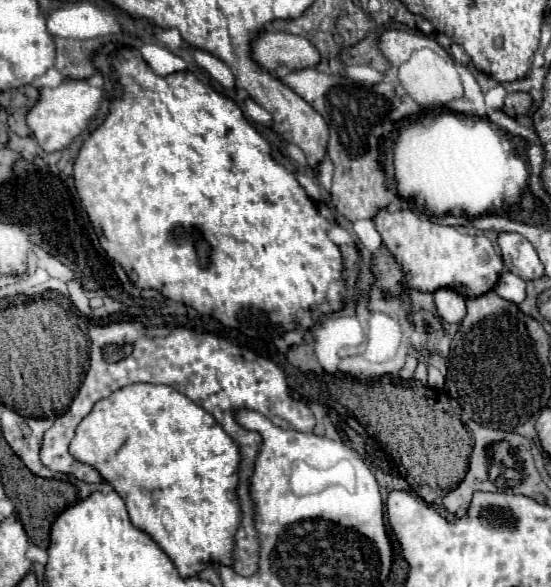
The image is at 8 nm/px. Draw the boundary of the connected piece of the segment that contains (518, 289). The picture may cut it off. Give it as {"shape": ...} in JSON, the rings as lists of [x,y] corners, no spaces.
{"shape":[[[504,271],[494,287],[494,291],[502,297],[502,299],[508,299],[512,303],[522,303],[524,297],[526,297],[526,283],[522,279],[518,279],[518,275],[510,273],[510,271]]]}

